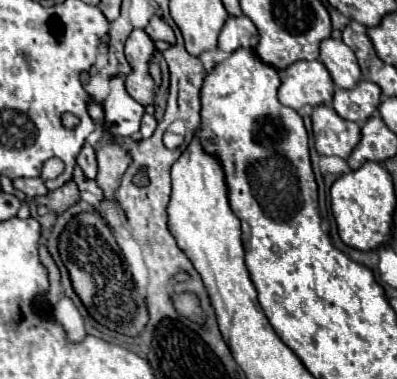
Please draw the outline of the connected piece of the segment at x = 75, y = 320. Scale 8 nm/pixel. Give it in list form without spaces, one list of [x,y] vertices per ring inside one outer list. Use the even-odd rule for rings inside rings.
[[[61,298],[55,304],[53,318],[57,324],[63,326],[67,340],[71,340],[71,344],[79,344],[79,340],[83,340],[83,336],[87,336],[85,326],[83,326],[83,318],[69,298]]]

